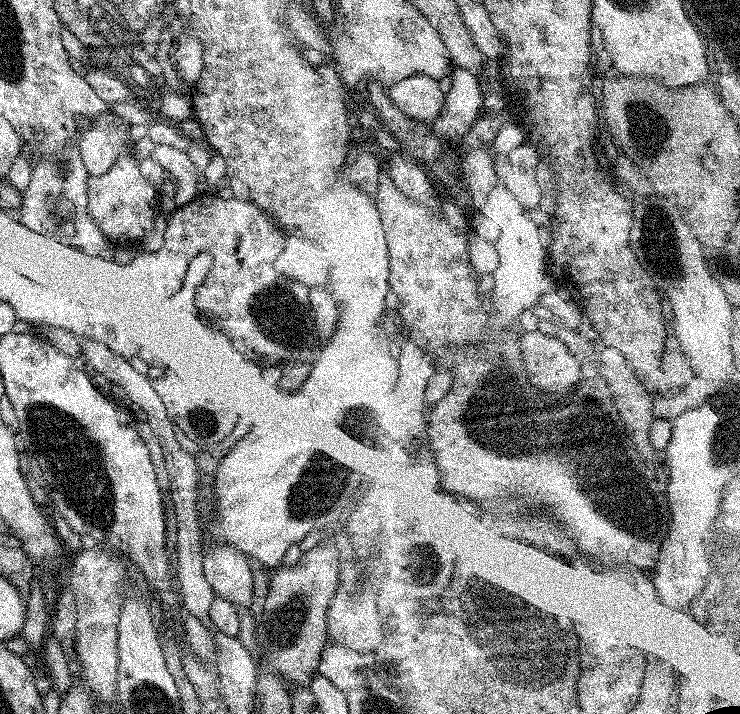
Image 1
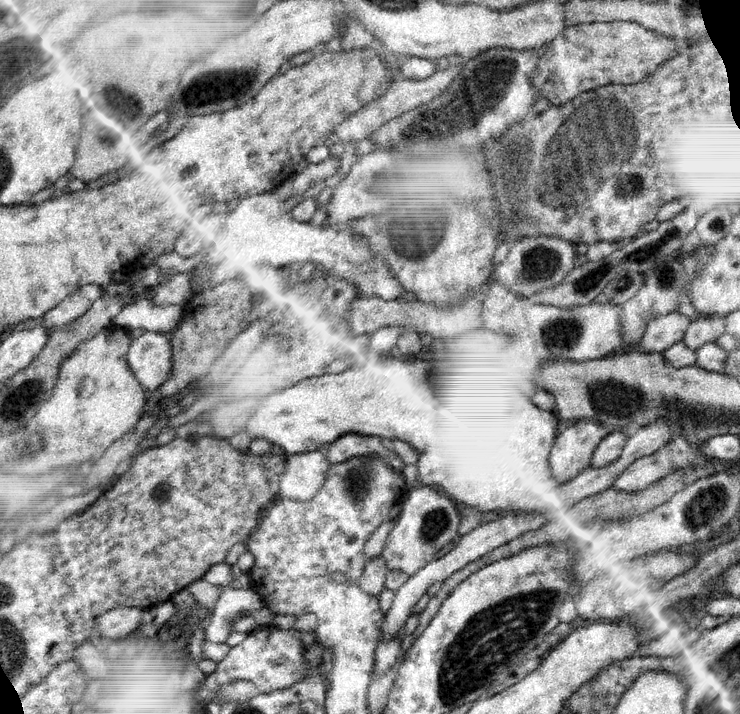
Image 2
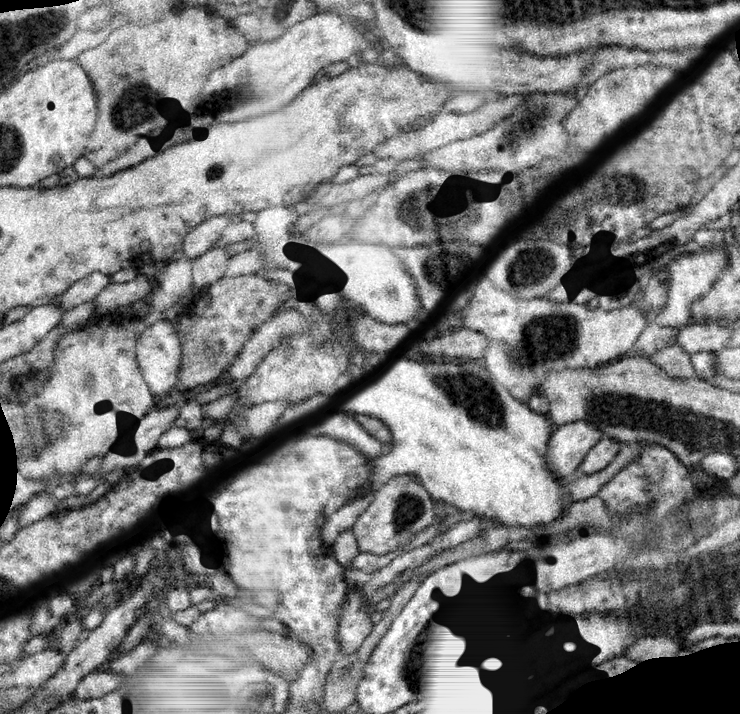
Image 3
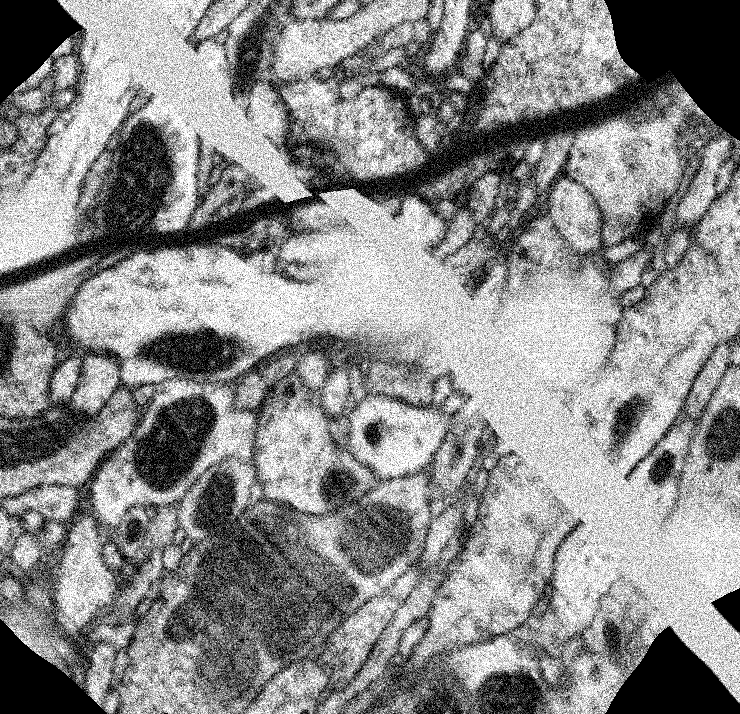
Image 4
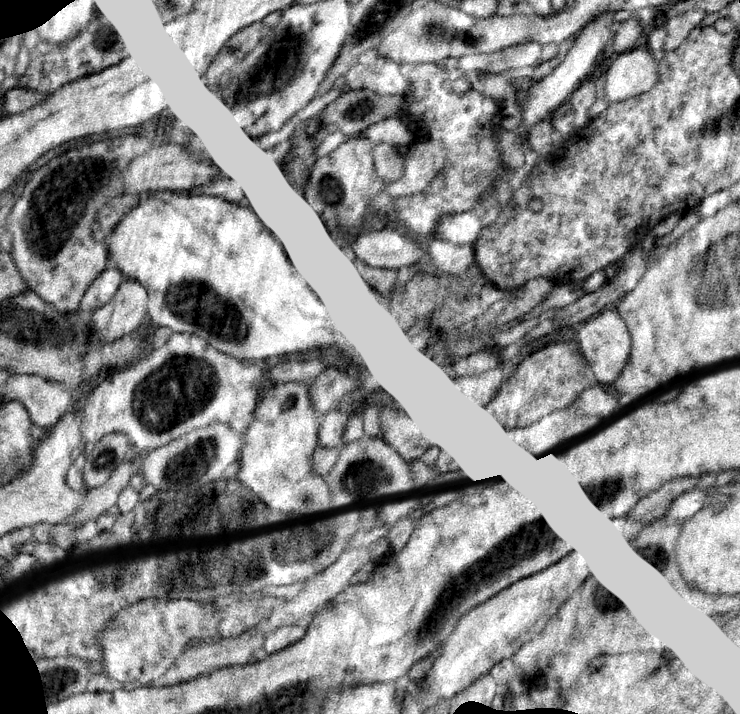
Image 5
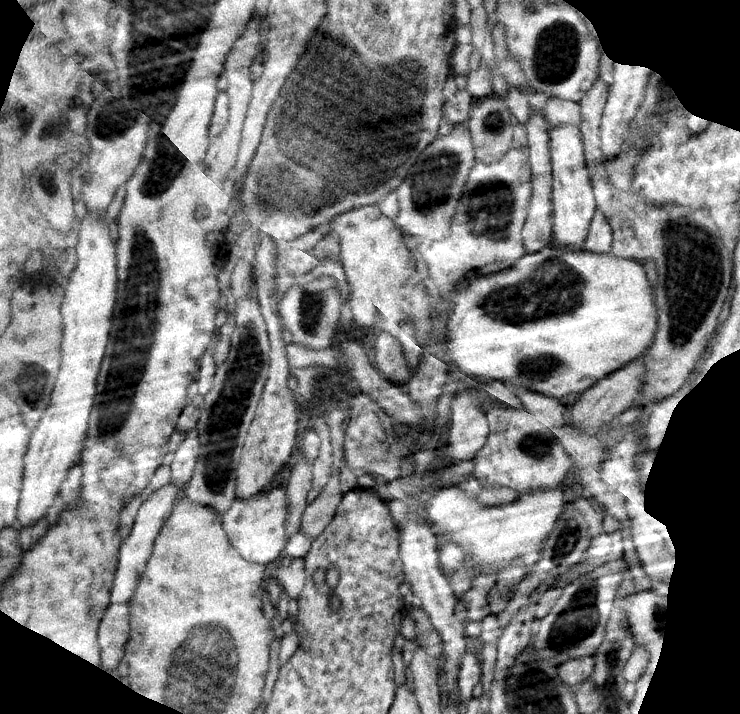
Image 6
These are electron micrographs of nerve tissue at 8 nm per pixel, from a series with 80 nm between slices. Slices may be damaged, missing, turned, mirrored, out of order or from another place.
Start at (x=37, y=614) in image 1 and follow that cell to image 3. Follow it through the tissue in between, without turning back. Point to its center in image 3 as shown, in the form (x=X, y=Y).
(x=656, y=651)

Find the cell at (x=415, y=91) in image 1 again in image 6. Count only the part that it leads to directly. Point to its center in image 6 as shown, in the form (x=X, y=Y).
(x=256, y=529)

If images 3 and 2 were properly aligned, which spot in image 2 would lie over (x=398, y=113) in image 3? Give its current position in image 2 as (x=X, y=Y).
(x=362, y=89)

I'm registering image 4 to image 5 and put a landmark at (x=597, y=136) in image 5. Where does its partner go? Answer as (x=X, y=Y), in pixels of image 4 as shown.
(x=503, y=85)

